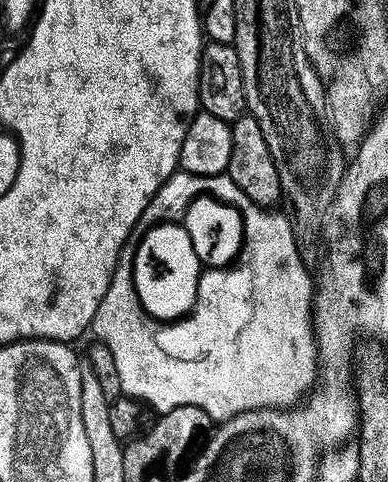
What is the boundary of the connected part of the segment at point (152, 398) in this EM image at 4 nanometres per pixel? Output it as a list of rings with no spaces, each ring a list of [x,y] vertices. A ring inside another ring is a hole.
[[[178,170],[149,199],[147,210],[143,210],[139,222],[135,222],[133,229],[141,232],[141,228],[145,228],[145,225],[153,223],[153,220],[157,219],[158,216],[165,215],[167,217],[167,215],[171,214],[171,211],[177,211],[179,206],[183,208],[185,200],[192,196],[193,192],[197,191],[197,188],[227,189],[231,194],[238,195],[242,207],[245,208],[245,216],[249,216],[249,232],[257,232],[257,248],[253,248],[253,240],[249,240],[249,252],[245,252],[245,260],[241,260],[241,268],[233,268],[233,272],[213,272],[213,276],[205,276],[205,280],[201,280],[201,308],[197,308],[197,314],[193,314],[193,320],[185,320],[185,324],[178,322],[177,328],[157,328],[157,324],[149,324],[149,320],[145,320],[145,316],[141,316],[141,308],[137,308],[137,300],[133,300],[133,292],[129,292],[129,248],[123,245],[121,257],[117,260],[117,267],[113,269],[111,286],[107,286],[107,294],[103,294],[103,302],[99,302],[99,310],[95,310],[91,332],[97,335],[94,337],[100,343],[107,346],[107,350],[111,350],[111,358],[115,358],[115,370],[119,370],[119,382],[121,383],[122,393],[133,397],[135,400],[144,402],[150,409],[156,410],[158,413],[170,412],[175,406],[199,406],[208,414],[210,421],[224,422],[247,410],[283,408],[296,405],[302,399],[303,393],[312,389],[315,381],[318,379],[319,353],[317,350],[317,337],[313,335],[315,280],[314,277],[309,277],[309,272],[305,269],[304,262],[301,261],[303,252],[297,246],[297,240],[293,236],[293,228],[289,225],[288,219],[280,211],[278,211],[279,213],[269,211],[262,205],[254,204],[252,200],[247,198],[247,194],[243,194],[243,190],[239,190],[239,186],[235,186],[235,182],[228,174],[220,176],[192,176],[189,172]]]

